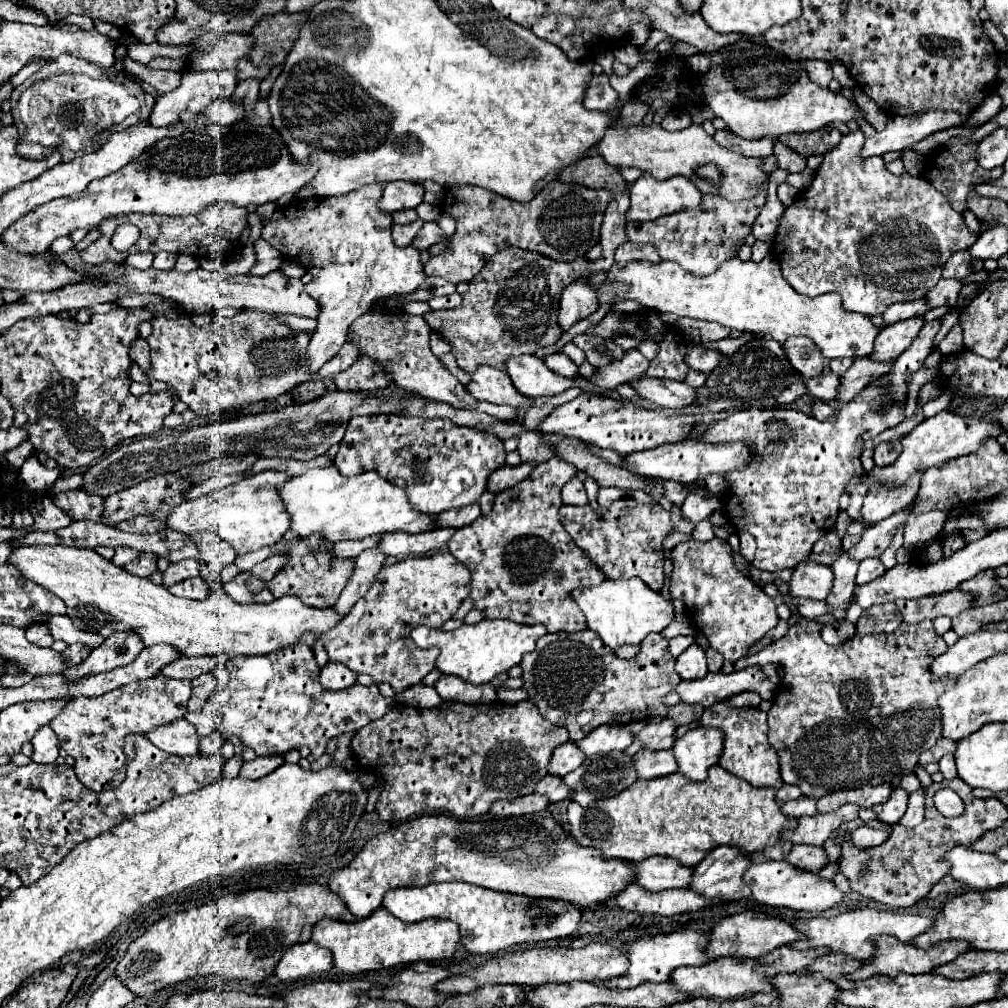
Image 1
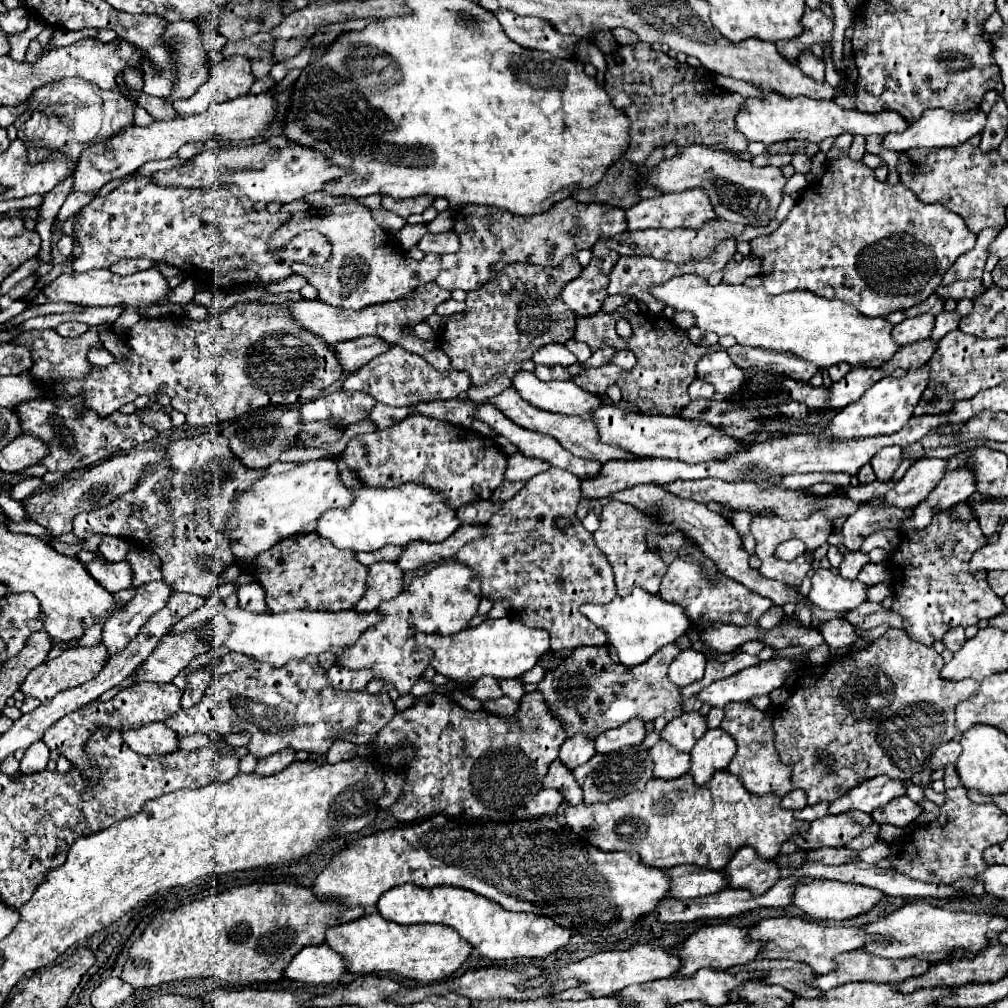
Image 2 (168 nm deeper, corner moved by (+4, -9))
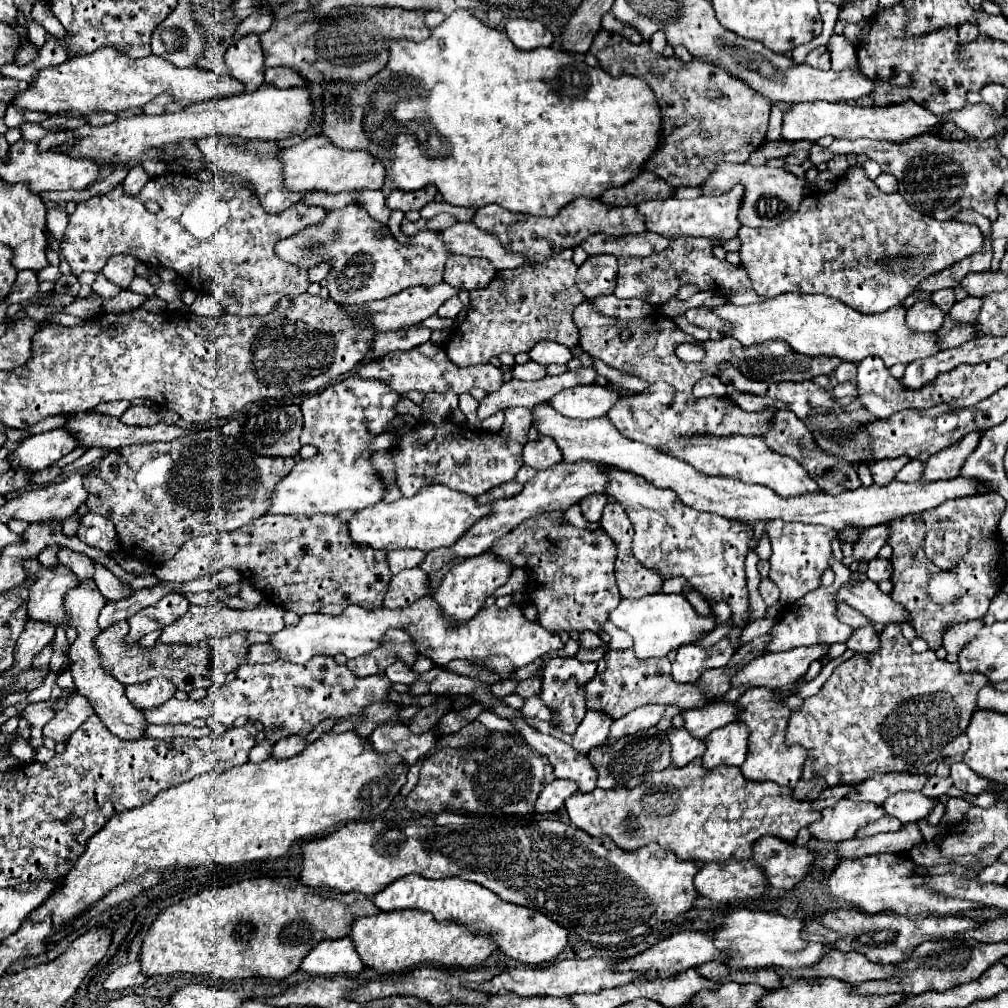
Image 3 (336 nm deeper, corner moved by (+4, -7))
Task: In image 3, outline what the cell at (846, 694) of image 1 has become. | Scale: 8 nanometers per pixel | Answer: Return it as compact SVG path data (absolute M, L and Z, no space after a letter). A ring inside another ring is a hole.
M889 624L885 626L885 630L881 632L879 636L879 650L877 652L867 652L867 654L855 654L851 660L843 662L841 666L835 668L835 672L829 676L829 680L823 684L823 688L811 696L811 698L805 698L801 708L797 710L791 710L791 716L789 716L789 726L787 726L787 736L785 736L785 746L793 746L793 744L799 744L807 750L807 758L805 758L805 764L803 764L803 774L801 774L801 780L815 780L815 778L823 778L829 786L853 786L853 784L859 784L863 782L867 776L875 774L875 772L919 772L919 768L935 762L939 756L941 756L941 750L947 742L955 740L959 734L965 732L965 728L969 726L969 720L971 720L971 714L973 714L973 698L977 694L977 690L985 684L989 684L989 680L979 674L979 672L961 672L957 662L947 662L947 660L941 660L935 656L933 650L927 650L927 652L913 652L911 646L909 646L909 640L903 638L901 630L897 624Z

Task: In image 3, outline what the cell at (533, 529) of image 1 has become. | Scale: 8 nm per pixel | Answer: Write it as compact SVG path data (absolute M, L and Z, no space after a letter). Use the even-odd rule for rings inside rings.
M559 510L545 512L541 516L521 522L509 534L493 542L489 550L497 554L499 558L505 558L513 568L523 568L529 577L533 578L525 594L537 606L537 622L555 634L563 630L565 632L577 630L579 634L585 630L591 630L595 634L601 634L603 624L609 616L609 610L613 610L613 606L617 606L617 602L621 600L621 594L615 584L615 572L613 572L617 548L611 542L611 538L607 538L607 534L601 528L581 530L581 528L571 526L569 522L563 520L563 512Z

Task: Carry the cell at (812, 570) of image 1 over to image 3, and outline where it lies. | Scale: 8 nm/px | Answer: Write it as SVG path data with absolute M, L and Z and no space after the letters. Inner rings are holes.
M865 580L857 584L843 584L835 594L835 604L849 604L861 614L865 614L873 624L899 624L907 622L909 616L901 606L897 606L891 596L883 594L875 582Z

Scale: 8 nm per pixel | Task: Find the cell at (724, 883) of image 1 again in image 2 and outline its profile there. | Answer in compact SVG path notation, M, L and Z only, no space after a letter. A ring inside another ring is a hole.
M743 846L725 868L731 888L747 888L753 896L767 892L779 878L779 866L775 860L761 860L757 852Z

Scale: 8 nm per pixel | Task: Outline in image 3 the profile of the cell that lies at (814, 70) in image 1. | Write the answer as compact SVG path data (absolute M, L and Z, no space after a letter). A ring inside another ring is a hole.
M819 46L815 50L811 50L805 58L805 64L813 66L813 68L819 68L819 70L829 70L831 64L829 64L829 52L825 46Z

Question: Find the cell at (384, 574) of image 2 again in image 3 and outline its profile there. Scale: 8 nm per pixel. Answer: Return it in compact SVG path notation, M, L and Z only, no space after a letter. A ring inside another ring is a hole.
M405 568L393 574L383 600L385 608L403 608L427 594L427 574L419 568Z

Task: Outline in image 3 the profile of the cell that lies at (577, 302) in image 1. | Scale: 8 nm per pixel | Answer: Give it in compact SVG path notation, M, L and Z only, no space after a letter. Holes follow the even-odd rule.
M611 254L589 256L577 270L577 288L589 300L613 294L615 282L617 282L617 258Z

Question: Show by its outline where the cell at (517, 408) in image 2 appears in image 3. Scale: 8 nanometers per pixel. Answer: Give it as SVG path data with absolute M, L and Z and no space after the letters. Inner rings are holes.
M537 404L531 408L533 416L533 428L541 436L551 436L557 446L563 452L565 462L577 462L577 460L597 460L597 462L609 462L615 468L621 468L625 472L633 472L643 476L647 482L651 482L657 488L669 488L673 490L681 502L721 514L731 520L741 520L749 528L755 528L757 522L767 522L773 518L785 520L785 522L803 522L803 524L823 524L833 530L843 530L845 526L859 526L859 528L871 528L881 522L889 522L891 518L923 512L929 508L939 506L947 498L961 498L961 496L973 496L977 494L977 484L973 480L965 478L953 478L949 482L891 482L887 486L877 486L871 484L869 488L857 488L857 490L847 490L837 496L827 494L827 492L807 492L801 496L791 496L791 498L781 498L773 494L771 488L759 486L759 484L745 484L741 480L733 478L717 478L717 476L707 476L697 472L693 466L687 462L681 462L653 446L647 446L637 440L625 438L605 416L593 418L593 420L569 420L561 414L557 414L551 406L547 404Z

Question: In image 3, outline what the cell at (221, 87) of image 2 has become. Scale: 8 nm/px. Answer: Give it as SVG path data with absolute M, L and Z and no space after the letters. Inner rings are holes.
M245 36L235 46L231 46L225 52L225 66L229 68L229 76L245 86L243 94L251 94L253 90L257 90L263 84L265 72L259 36Z

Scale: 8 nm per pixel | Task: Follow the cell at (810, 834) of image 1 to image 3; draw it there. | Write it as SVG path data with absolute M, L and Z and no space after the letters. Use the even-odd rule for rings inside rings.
M843 798L837 806L825 808L823 818L811 824L807 830L813 838L823 842L843 842L855 838L855 832L869 822L885 816L881 806L867 804L867 802L853 802Z

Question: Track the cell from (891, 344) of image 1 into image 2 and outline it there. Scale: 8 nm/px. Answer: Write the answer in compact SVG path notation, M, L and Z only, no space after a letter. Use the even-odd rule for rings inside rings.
M925 314L925 316L915 316L915 318L905 318L903 322L899 322L893 328L893 340L899 346L907 346L919 340L929 338L929 332L933 330L933 316Z

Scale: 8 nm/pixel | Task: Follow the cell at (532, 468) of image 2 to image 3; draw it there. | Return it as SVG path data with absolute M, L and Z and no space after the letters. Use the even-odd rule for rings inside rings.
M539 436L533 442L527 442L523 446L523 466L545 470L563 460L559 446L549 436Z

